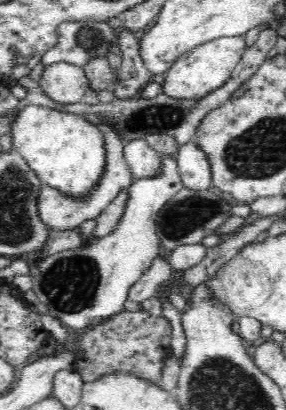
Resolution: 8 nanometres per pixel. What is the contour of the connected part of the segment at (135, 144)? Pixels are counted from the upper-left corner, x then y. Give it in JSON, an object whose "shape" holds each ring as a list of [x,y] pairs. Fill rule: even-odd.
{"shape":[[[132,138],[124,142],[123,158],[135,179],[156,173],[160,165],[159,153],[142,138]]]}

